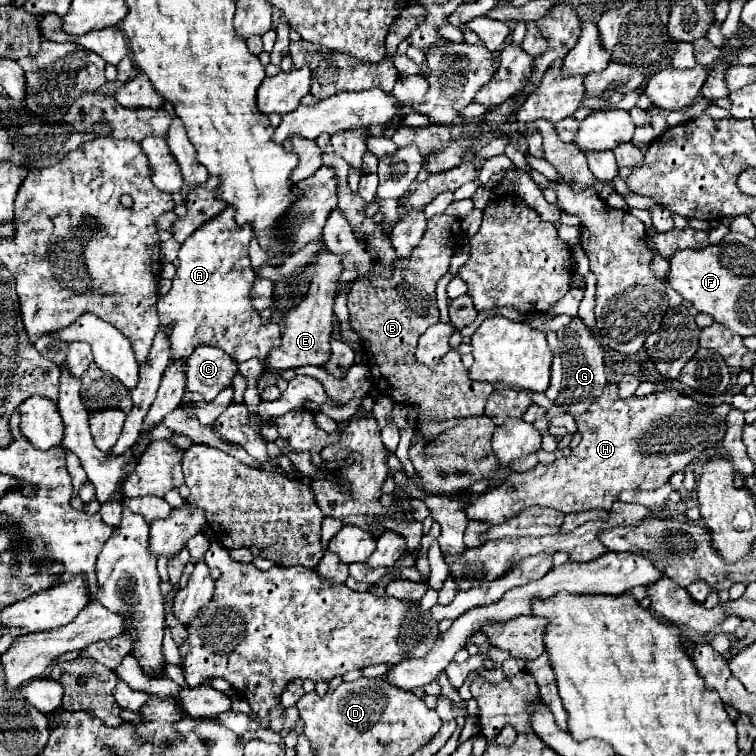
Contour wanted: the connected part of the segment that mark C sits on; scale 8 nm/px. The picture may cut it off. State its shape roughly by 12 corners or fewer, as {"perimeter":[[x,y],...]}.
{"perimeter":[[201,345],[187,359],[187,391],[213,401],[237,363]]}

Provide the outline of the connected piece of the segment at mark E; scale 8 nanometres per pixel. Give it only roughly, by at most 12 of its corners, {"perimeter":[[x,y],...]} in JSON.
{"perimeter":[[325,251],[305,299],[283,315],[283,345],[267,369],[325,365],[335,283]]}

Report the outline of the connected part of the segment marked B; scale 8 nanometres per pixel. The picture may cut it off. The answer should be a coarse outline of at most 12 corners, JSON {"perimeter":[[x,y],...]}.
{"perimeter":[[433,215],[411,257],[347,293],[377,389],[423,419],[483,415],[493,385],[449,351],[415,361],[439,323],[435,285],[463,241]]}

